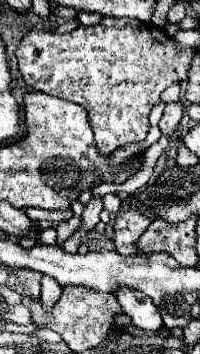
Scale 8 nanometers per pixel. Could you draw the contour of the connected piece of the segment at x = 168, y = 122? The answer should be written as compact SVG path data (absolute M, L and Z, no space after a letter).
M182 102L166 104L164 116L162 116L160 124L158 124L158 126L160 126L160 132L162 132L164 136L168 136L168 138L174 138L174 132L176 132L176 126L178 126L182 114L184 114L184 106L182 106Z

